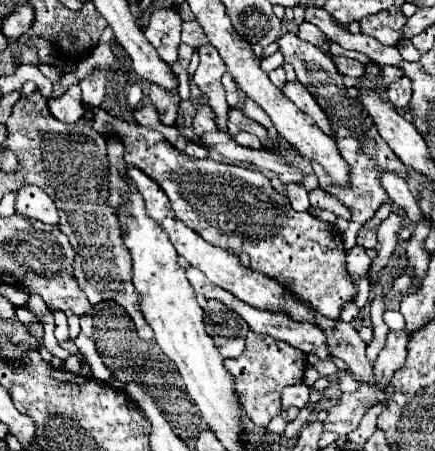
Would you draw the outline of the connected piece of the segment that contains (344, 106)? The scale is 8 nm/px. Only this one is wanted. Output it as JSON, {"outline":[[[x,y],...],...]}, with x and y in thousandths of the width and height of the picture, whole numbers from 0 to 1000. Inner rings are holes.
{"outline":[[[660,73],[641,86],[641,109],[655,122],[655,135],[674,144],[683,175],[706,193],[706,202],[720,211],[720,220],[729,224],[729,233],[743,242],[743,251],[752,255],[766,299],[770,299],[770,317],[779,326],[784,348],[802,361],[802,401],[793,410],[770,410],[752,388],[743,384],[724,384],[733,401],[752,401],[761,415],[770,415],[766,432],[779,446],[793,446],[798,459],[807,459],[811,486],[802,494],[798,517],[789,521],[789,543],[795,557],[818,543],[821,512],[825,503],[848,490],[867,463],[880,450],[903,455],[903,441],[890,432],[885,415],[876,410],[876,384],[880,379],[903,379],[917,392],[936,397],[936,370],[913,353],[913,344],[903,344],[903,335],[894,330],[894,322],[876,308],[857,264],[848,259],[848,251],[839,246],[839,237],[830,233],[825,220],[807,220],[798,211],[798,197],[789,188],[784,166],[775,162],[775,153],[766,149],[766,135],[729,104],[720,104],[715,95],[692,91],[687,82],[678,82],[674,73]]]}

